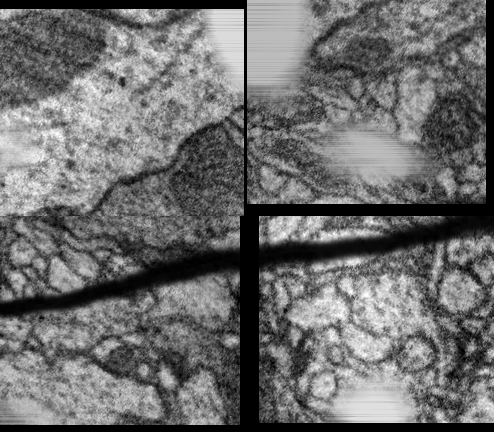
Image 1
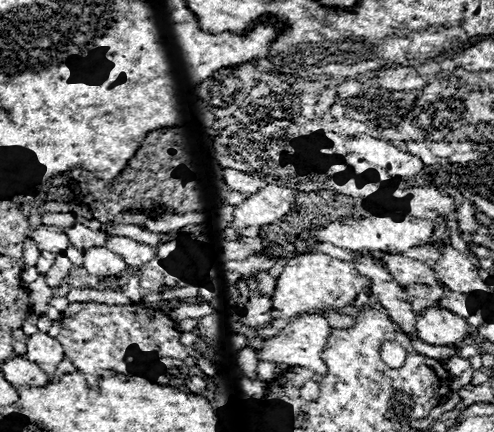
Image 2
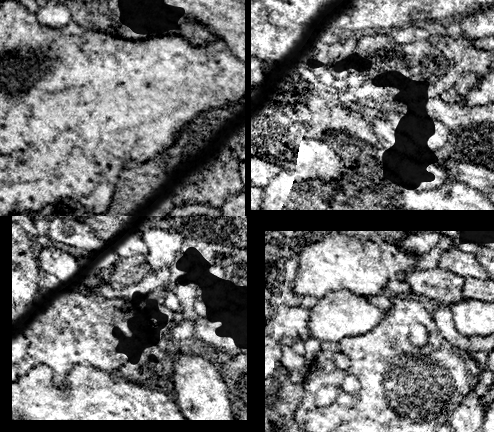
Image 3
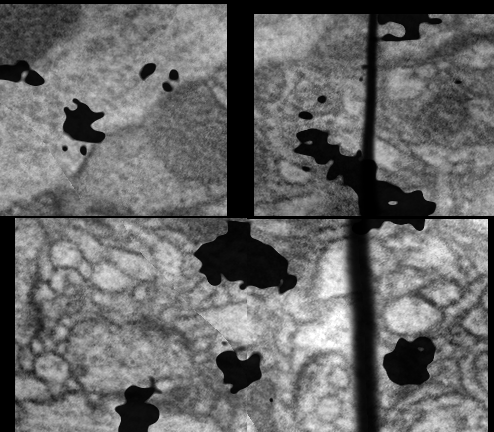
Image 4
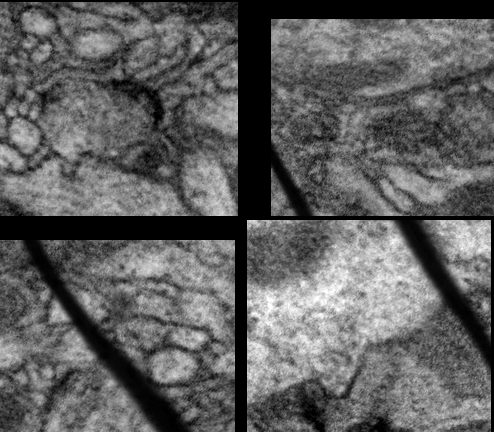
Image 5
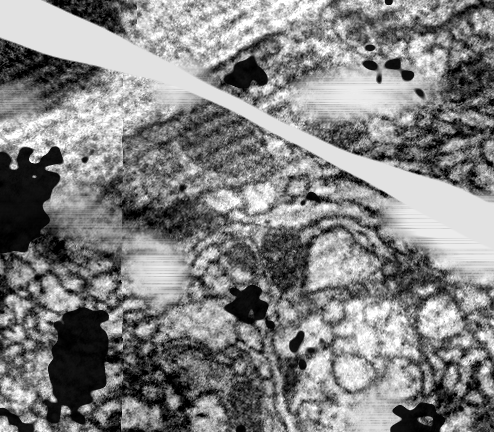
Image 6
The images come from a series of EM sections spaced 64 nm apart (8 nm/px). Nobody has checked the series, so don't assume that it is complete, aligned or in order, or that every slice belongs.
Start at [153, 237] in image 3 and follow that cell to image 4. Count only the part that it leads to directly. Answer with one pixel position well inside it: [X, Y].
[169, 259]

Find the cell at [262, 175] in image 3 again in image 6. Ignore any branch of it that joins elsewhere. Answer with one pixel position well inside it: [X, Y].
[279, 149]

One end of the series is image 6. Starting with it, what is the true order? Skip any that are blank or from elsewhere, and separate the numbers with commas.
6, 1, 4, 2, 5, 3

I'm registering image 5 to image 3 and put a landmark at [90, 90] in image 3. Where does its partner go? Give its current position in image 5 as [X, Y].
[346, 269]

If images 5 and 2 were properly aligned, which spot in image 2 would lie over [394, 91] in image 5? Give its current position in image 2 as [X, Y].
[363, 69]

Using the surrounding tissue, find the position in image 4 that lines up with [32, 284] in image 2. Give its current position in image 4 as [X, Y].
[43, 300]

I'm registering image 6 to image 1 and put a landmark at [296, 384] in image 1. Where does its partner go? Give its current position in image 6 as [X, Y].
[283, 410]

